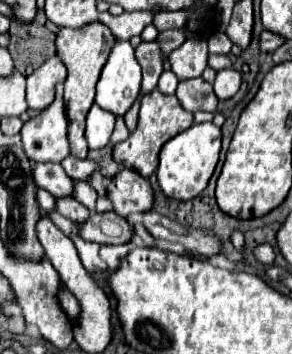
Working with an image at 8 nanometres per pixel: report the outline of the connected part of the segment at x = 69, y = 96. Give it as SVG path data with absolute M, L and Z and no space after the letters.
M90 22L82 28L62 28L56 38L58 56L68 68L68 78L64 82L64 104L66 104L66 118L68 121L68 140L72 156L86 158L88 156L88 142L84 136L86 128L86 114L94 104L94 88L100 78L100 72L106 64L104 60L104 46L106 46L106 26L102 22Z

